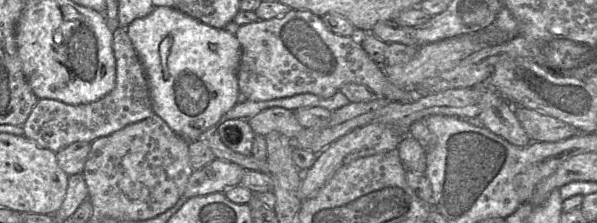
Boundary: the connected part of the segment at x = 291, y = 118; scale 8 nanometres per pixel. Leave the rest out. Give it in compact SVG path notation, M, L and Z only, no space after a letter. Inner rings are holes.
M269 108L259 112L248 120L254 134L266 136L270 132L279 132L292 141L304 129L298 122L295 112L284 108Z

